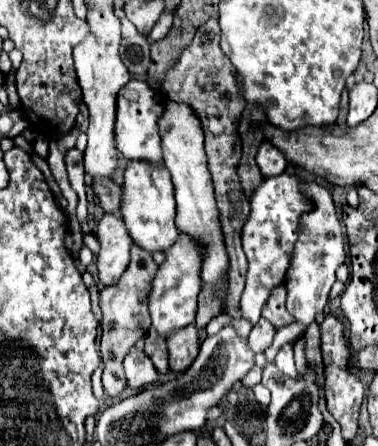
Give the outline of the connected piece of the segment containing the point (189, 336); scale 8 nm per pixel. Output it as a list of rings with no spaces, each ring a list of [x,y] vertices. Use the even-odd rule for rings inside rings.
[[[185,326],[167,336],[167,352],[169,352],[169,368],[173,372],[187,370],[199,352],[199,334],[197,328]]]

